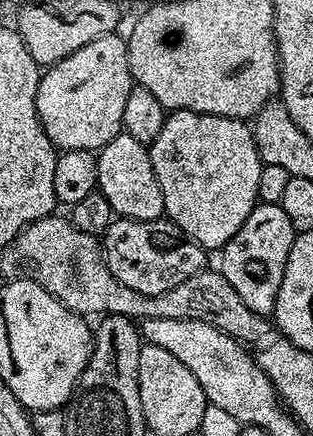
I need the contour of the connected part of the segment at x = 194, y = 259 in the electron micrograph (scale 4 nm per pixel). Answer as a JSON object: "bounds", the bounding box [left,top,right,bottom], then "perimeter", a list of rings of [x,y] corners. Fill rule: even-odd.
{"bounds":[102,217,206,295],"perimeter":[[[125,217],[113,220],[111,227],[102,235],[104,258],[110,267],[112,277],[118,279],[130,291],[138,291],[142,295],[162,295],[162,291],[170,291],[170,287],[178,287],[182,279],[190,279],[190,275],[201,272],[205,268],[206,250],[195,245],[173,221],[131,221]]]}

